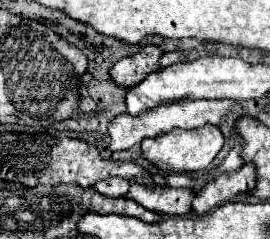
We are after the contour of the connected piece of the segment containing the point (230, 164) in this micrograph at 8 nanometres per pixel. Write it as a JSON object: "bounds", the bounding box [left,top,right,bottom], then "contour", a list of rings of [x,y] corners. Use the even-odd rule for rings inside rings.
{"bounds":[219,146,243,174],"contour":[[[235,146],[235,148],[229,152],[229,156],[223,160],[219,174],[223,174],[223,172],[231,172],[231,170],[237,170],[239,166],[243,166],[243,158],[241,158],[241,146]]]}

